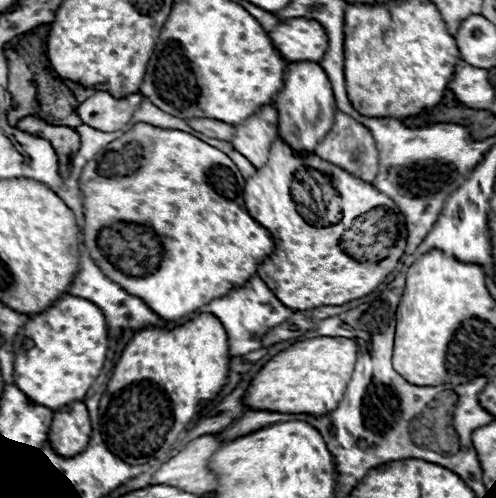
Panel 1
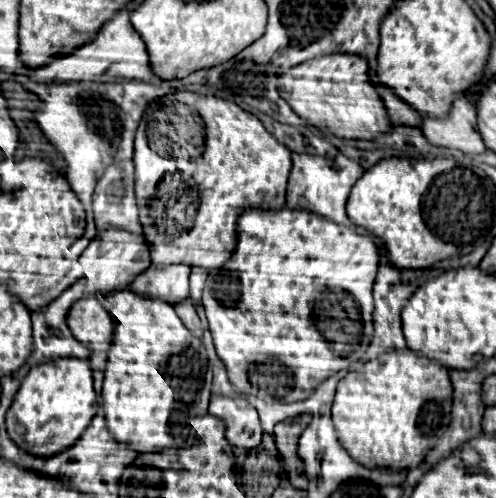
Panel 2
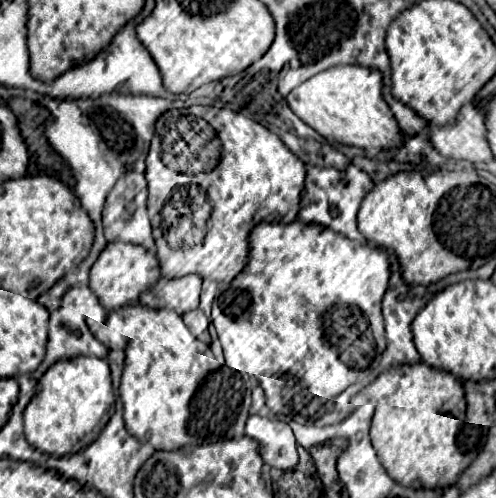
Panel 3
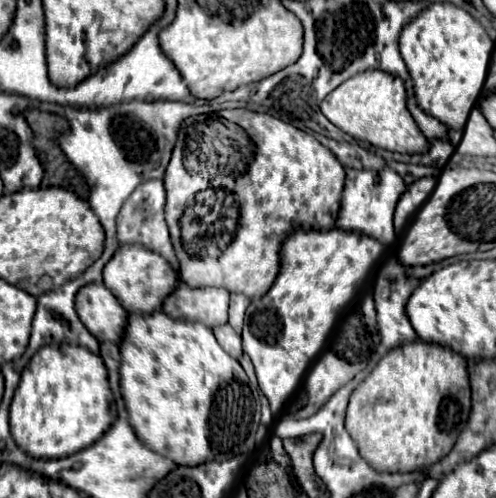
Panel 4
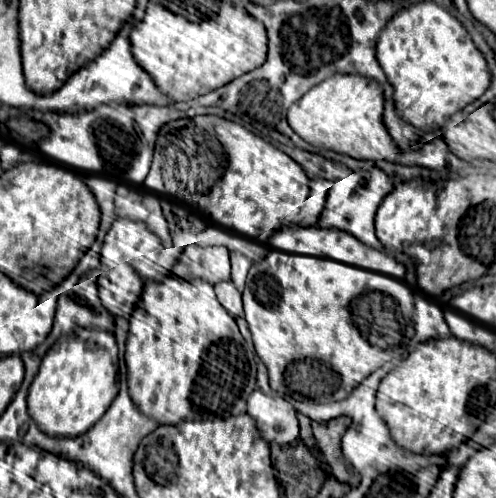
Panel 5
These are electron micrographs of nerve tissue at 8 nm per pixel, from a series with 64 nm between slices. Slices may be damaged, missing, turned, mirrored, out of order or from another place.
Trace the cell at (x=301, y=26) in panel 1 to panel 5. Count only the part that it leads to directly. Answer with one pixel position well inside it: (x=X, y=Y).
(x=121, y=288)

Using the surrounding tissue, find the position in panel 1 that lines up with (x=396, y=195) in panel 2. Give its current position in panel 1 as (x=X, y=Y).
(x=191, y=372)

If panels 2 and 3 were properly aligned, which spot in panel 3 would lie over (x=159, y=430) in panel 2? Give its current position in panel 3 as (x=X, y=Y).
(x=176, y=430)

